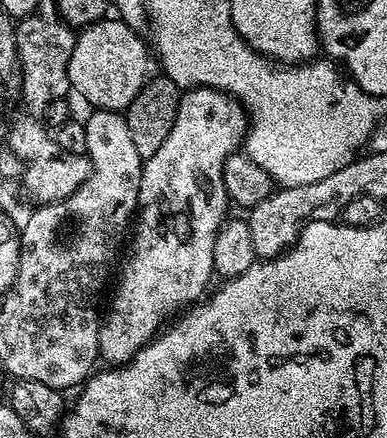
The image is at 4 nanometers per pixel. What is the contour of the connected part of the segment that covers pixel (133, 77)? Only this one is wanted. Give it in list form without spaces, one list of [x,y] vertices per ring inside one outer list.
[[[109,18],[97,20],[78,32],[68,59],[68,81],[72,92],[91,103],[92,108],[123,111],[148,80],[149,55],[134,28],[120,18]]]

